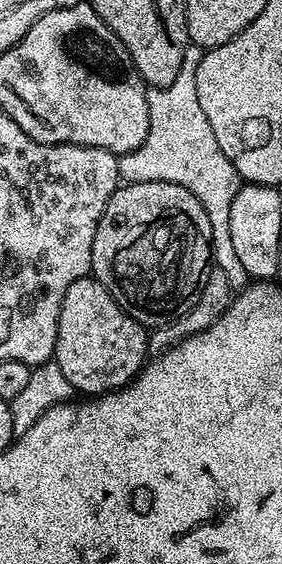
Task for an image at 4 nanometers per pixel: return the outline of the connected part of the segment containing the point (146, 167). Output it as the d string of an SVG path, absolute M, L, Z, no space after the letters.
M198 45L187 47L180 75L176 75L168 87L151 88L147 92L148 135L144 135L144 143L140 143L136 151L118 157L118 176L126 183L163 181L176 183L176 187L184 187L184 191L192 191L192 195L200 199L200 207L204 207L208 223L212 223L210 247L213 264L228 275L228 283L235 291L241 291L246 288L248 278L232 247L232 234L228 228L232 199L236 199L238 194L240 178L228 155L220 151L220 143L216 143L216 134L212 132L196 95L196 67L200 67L203 52Z

